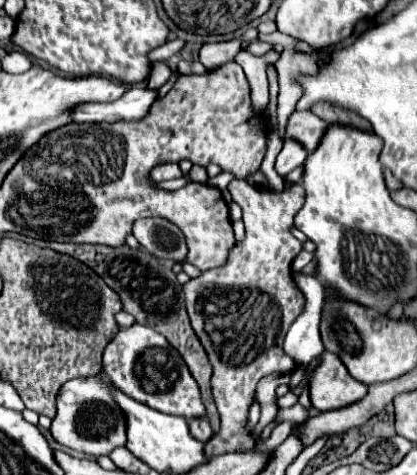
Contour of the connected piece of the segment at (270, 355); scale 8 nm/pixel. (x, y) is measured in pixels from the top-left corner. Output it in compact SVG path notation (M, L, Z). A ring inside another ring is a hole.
M233 179L227 189L243 209L245 239L229 249L225 265L201 271L199 277L183 285L191 325L213 365L211 387L221 413L221 431L205 443L207 457L255 447L255 439L247 429L255 387L259 379L271 373L287 375L297 369L295 359L283 351L283 337L291 323L305 311L305 295L297 289L291 269L295 255L301 251L301 241L289 233L295 213L303 207L305 189L293 185L291 189L273 193L267 187L255 187L241 179Z

